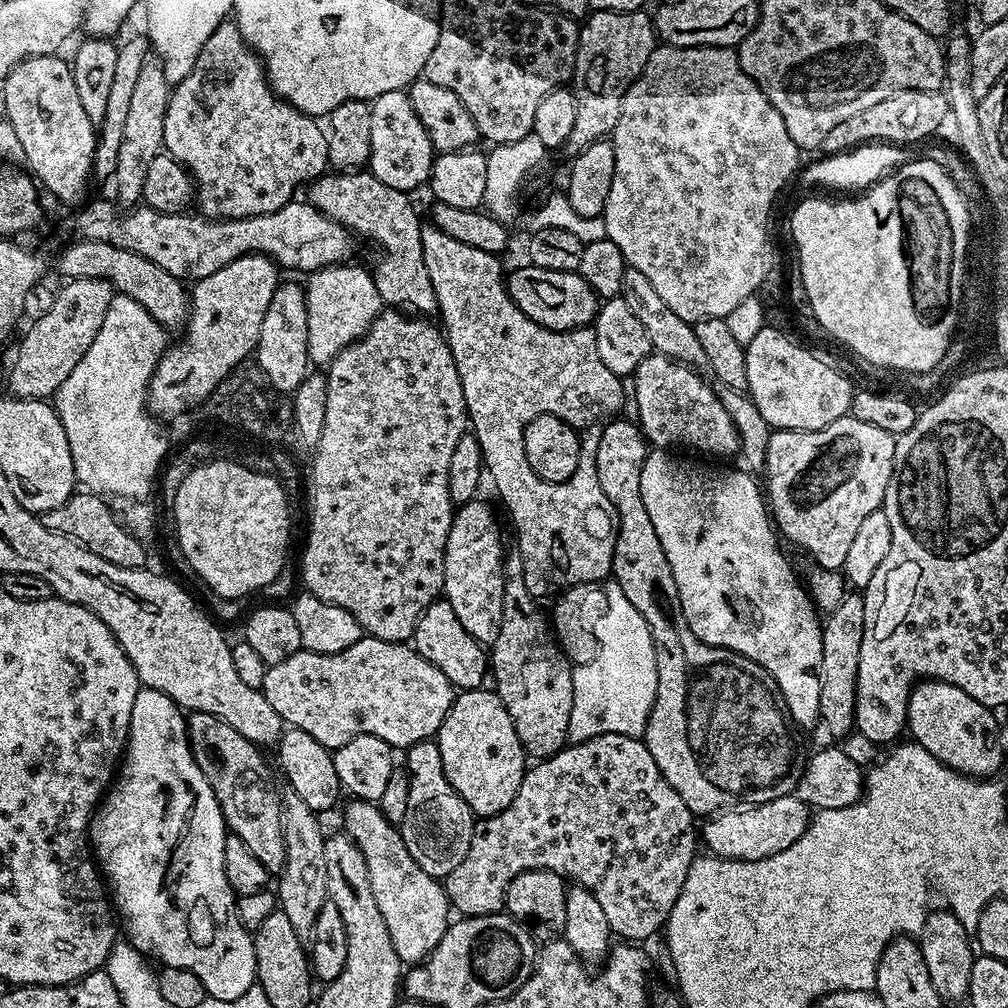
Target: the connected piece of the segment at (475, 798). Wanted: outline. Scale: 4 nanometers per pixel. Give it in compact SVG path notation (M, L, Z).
M487 687L470 688L461 691L455 697L442 722L439 732L434 737L434 745L440 751L438 767L444 771L452 789L470 805L477 817L493 816L510 802L514 802L514 794L518 794L518 786L526 771L526 753L524 743L518 738L518 730L514 730L514 722L502 702L502 698L494 690L487 692Z

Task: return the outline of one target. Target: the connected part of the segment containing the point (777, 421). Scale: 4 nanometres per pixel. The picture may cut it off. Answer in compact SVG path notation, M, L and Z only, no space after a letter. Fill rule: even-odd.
M772 326L758 330L758 335L746 345L747 395L751 396L758 414L766 418L769 429L789 432L813 432L830 426L838 418L849 415L852 406L854 387L836 368L831 368L820 356L815 356L808 348L795 344L784 332Z

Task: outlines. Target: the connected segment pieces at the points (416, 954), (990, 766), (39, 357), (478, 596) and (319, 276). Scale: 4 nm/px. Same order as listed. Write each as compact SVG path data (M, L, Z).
M355 798L347 801L349 804L344 808L344 828L343 831L356 843L358 850L366 858L366 870L370 874L370 890L374 890L374 902L378 902L378 910L382 910L382 922L386 924L386 930L390 934L390 942L394 944L394 950L398 954L401 965L415 966L427 961L432 955L432 951L442 942L442 934L446 934L450 923L450 905L448 896L444 893L443 883L437 877L426 874L410 858L410 850L406 850L406 842L400 836L397 825L391 824L384 817L379 803L370 800L358 800Z
M923 679L912 689L908 699L907 731L947 768L977 778L992 778L1004 760L1000 745L1000 728L996 725L993 709L982 706L966 690L941 680Z
M78 278L68 280L65 288L52 300L52 305L32 324L32 329L19 341L18 362L7 373L7 391L23 400L48 400L55 397L56 391L70 378L70 372L90 350L90 342L98 338L102 321L114 289L108 280L98 278Z
M477 498L471 500L468 504L461 504L455 509L452 517L452 529L446 538L446 550L444 551L444 590L443 599L450 602L450 606L454 606L454 614L458 614L458 622L462 622L462 626L466 626L466 630L476 641L485 646L491 646L498 638L498 630L500 629L500 619L504 613L504 558L506 555L506 547L500 541L500 524L496 521L496 516L492 513L492 508L488 504L483 504L483 499Z
M367 267L319 268L307 277L306 322L308 323L308 358L313 365L327 366L342 349L367 332L382 311L378 286L374 286L372 273Z

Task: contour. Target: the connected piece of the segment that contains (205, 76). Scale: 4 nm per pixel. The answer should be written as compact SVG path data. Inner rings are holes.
M235 22L222 23L218 26L218 30L214 30L214 34L210 34L210 39L202 46L202 54L198 54L198 62L194 62L194 70L190 70L190 74L186 74L186 78L182 78L182 82L178 82L171 89L166 106L163 151L167 155L173 156L176 161L188 169L194 185L195 207L200 207L197 208L199 215L210 220L241 220L258 214L270 214L290 203L299 193L296 191L300 187L301 191L312 181L317 180L319 176L325 175L326 169L329 167L328 138L321 121L298 111L297 108L290 106L273 92L272 87L268 85L268 78L263 64L260 63L260 57L249 48Z

